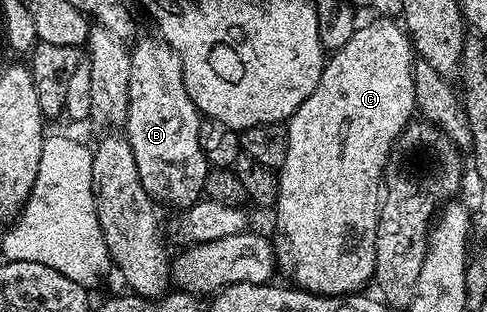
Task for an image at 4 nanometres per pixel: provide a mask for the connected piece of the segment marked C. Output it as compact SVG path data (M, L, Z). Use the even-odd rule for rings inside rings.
M376 17L376 22L367 22L356 25L349 44L340 50L334 51L324 61L321 80L317 88L297 108L297 112L286 123L289 136L289 156L285 156L285 164L278 171L279 195L274 204L275 230L279 239L274 239L275 257L280 271L283 270L292 278L300 290L307 290L310 294L325 294L328 296L346 296L364 289L366 282L370 283L375 276L375 245L377 244L377 224L379 223L379 208L381 205L381 187L383 176L387 169L387 157L391 155L393 143L399 139L401 132L406 130L408 122L412 121L416 113L415 89L413 88L413 70L417 55L411 45L411 37L398 21L388 17Z

